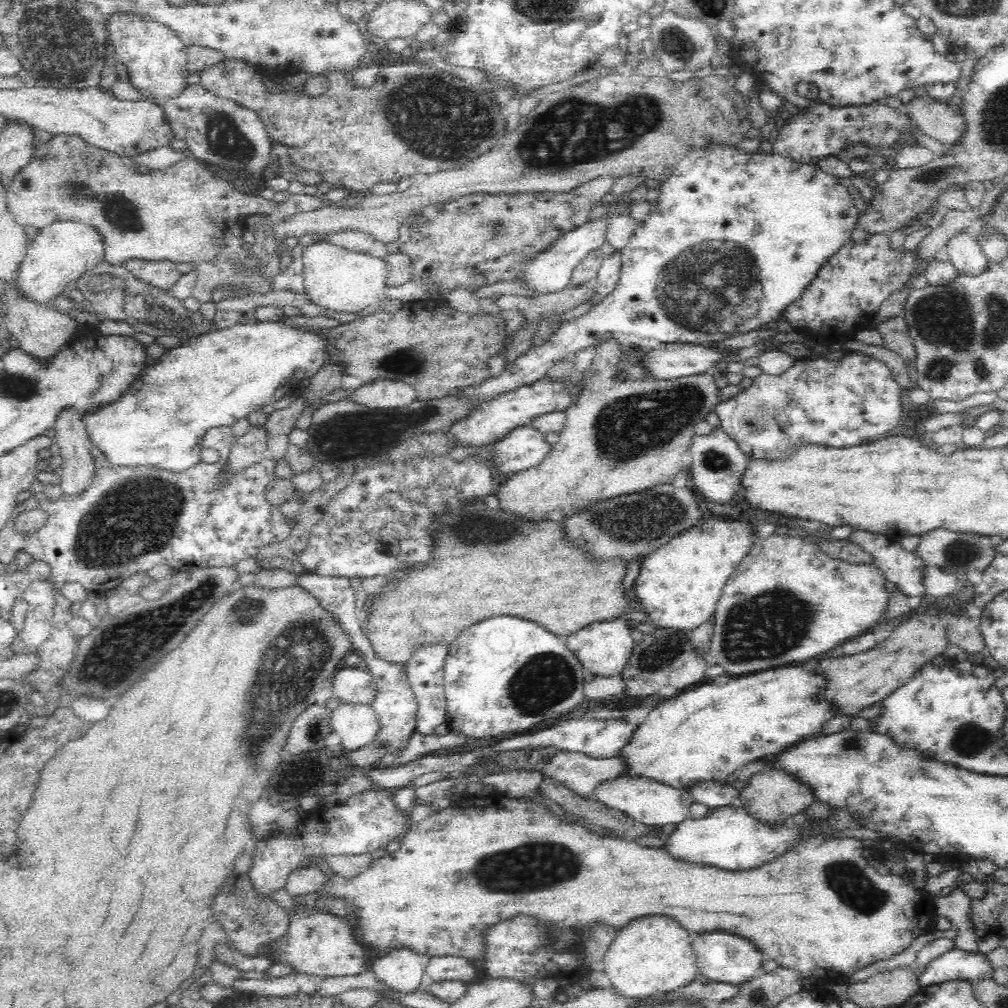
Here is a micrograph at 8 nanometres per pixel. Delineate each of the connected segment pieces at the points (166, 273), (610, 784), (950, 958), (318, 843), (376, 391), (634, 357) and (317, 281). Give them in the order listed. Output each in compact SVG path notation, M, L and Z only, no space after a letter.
M131 259L122 262L120 266L124 267L134 280L148 283L160 290L172 286L182 275L177 271L176 266L168 260L150 263L144 260Z
M626 771L610 780L598 782L592 788L591 795L608 808L621 810L642 824L664 826L664 824L679 823L687 819L688 809L680 801L682 793L681 788L674 788L660 780L654 780L652 776L638 776Z
M952 948L933 960L926 972L919 976L919 985L928 987L947 981L963 981L990 978L996 970L989 956L981 950Z
M378 786L378 790L362 790L346 798L344 804L334 804L330 808L318 804L306 812L289 832L278 829L263 840L256 840L252 848L252 882L265 894L271 894L284 888L294 870L312 866L318 860L324 862L331 856L358 856L385 849L392 840L402 838L409 824L406 809L399 807L391 789L382 786Z
M380 379L356 392L355 402L370 408L402 408L418 401L416 389L402 381Z
M629 345L621 347L618 362L614 364L614 383L642 383L648 378L654 378L652 369L648 364L645 364L646 355L648 352L644 351L640 346Z
M315 242L303 250L303 262L304 293L316 306L358 313L383 298L389 268L382 258L362 251L350 251L336 244Z

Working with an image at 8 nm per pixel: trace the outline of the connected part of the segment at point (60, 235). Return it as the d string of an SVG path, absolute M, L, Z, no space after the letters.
M54 220L39 229L37 236L29 241L26 257L19 268L21 288L30 298L49 304L55 295L66 294L83 271L105 262L105 248L105 237L96 225L82 220Z

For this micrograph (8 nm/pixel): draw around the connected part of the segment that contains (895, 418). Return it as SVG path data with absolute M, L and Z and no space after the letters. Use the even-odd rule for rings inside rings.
M844 350L844 354L836 360L824 356L812 359L803 357L796 359L790 368L777 375L760 373L742 393L729 401L718 402L715 411L723 431L740 445L749 458L782 457L802 442L846 448L862 444L864 440L874 440L877 436L888 434L891 429L897 429L901 415L900 391L892 371L882 360L865 352Z

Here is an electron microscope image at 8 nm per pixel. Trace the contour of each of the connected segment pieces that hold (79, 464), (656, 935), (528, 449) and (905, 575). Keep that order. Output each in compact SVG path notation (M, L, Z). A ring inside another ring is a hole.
M64 411L58 415L54 430L58 458L57 468L61 474L59 485L66 495L78 494L92 484L96 474L95 459L90 453L90 448L94 445L93 441L82 416L78 415L76 411Z
M662 912L634 918L615 930L600 967L610 979L611 986L628 998L674 990L694 980L699 972L688 930L673 916Z
M531 424L512 430L494 446L495 467L506 476L538 466L553 447L546 441L546 433Z
M852 530L850 537L860 543L866 552L875 556L875 565L882 569L884 576L893 582L904 595L907 597L920 596L926 600L925 570L927 564L923 558L920 558L915 552L906 551L898 544L898 541L890 542L890 538L887 538L885 534L868 532L868 530Z

